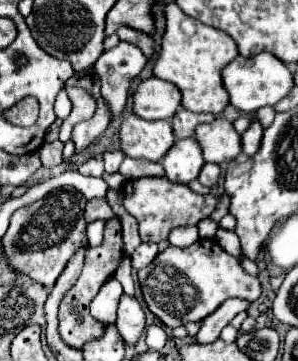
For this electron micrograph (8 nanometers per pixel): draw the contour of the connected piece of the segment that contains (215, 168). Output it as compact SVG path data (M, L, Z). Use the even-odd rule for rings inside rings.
M204 164L202 172L198 176L198 182L204 184L204 186L208 186L208 188L212 188L214 184L218 184L220 172L222 172L222 168L218 164Z

